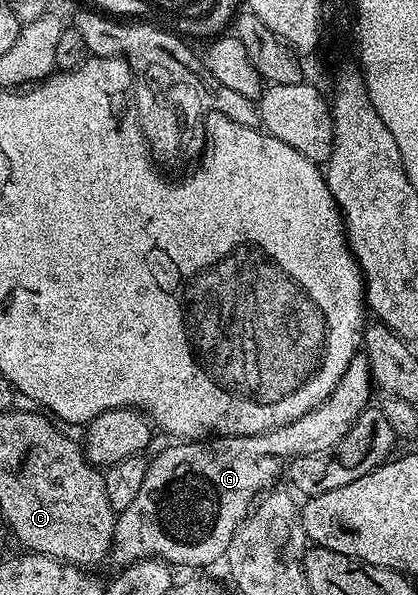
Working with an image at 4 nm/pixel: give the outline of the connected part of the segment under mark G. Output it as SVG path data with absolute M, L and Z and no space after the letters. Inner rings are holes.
M358 354L351 358L347 370L343 370L343 378L339 378L332 394L318 408L312 408L287 426L272 428L270 432L260 432L254 436L213 436L192 442L173 442L170 448L163 449L157 457L149 460L139 494L131 506L127 506L127 510L117 516L117 525L113 531L112 563L128 566L139 560L164 560L170 566L186 564L193 568L189 570L201 570L204 564L220 561L229 549L237 528L249 515L255 498L272 485L269 483L280 472L282 475L286 471L286 462L335 447L349 433L359 414L370 407L373 388L375 381L373 371L369 368L369 357Z

